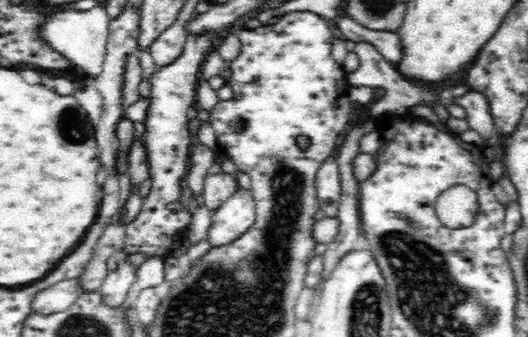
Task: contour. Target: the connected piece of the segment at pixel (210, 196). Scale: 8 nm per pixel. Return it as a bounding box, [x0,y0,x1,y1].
[199,172,239,211]

